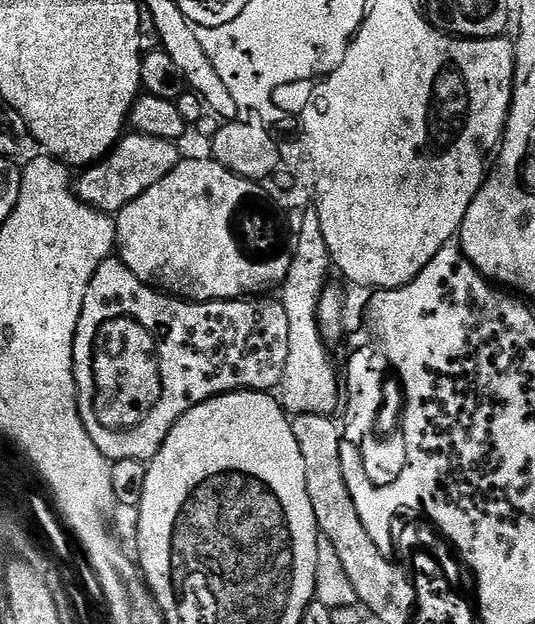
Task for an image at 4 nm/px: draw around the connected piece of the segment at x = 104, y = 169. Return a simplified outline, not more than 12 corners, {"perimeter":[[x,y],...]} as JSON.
{"perimeter":[[125,134],[79,175],[77,198],[116,213],[180,160],[171,140]]}

